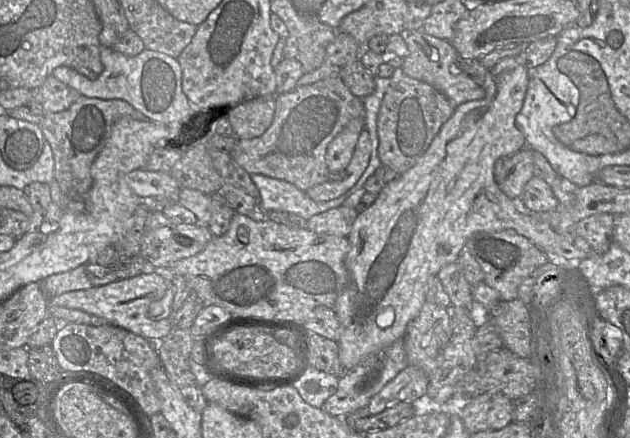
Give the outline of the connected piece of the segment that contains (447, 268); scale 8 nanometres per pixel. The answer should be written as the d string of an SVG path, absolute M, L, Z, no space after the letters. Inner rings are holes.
M458 262L450 263L441 268L437 274L451 305L470 309L473 302L471 286L466 281Z

